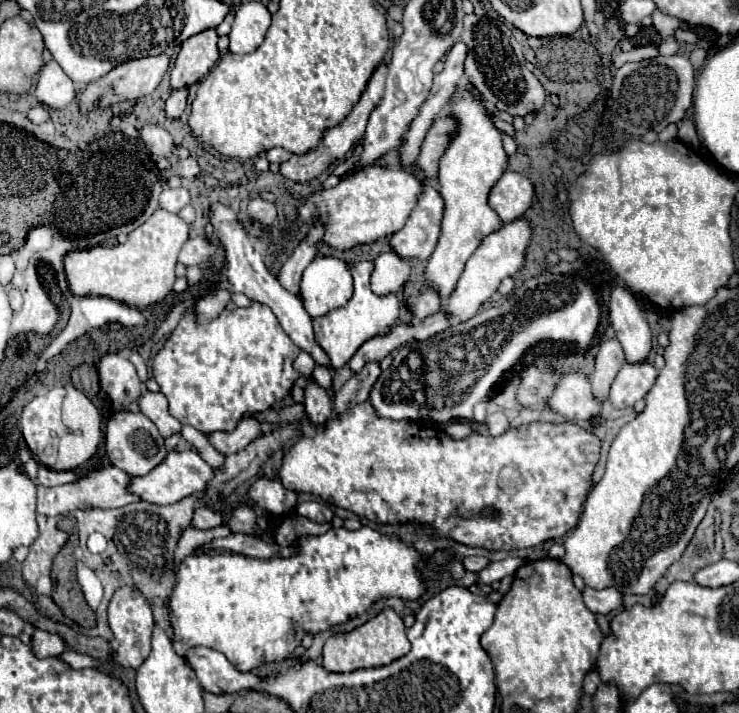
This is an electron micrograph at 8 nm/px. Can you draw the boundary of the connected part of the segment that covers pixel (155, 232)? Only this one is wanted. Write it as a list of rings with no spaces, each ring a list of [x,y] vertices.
[[[157,209],[149,221],[137,227],[125,245],[71,251],[65,257],[65,273],[75,295],[103,295],[131,307],[145,309],[159,303],[173,289],[177,255],[189,239],[189,225],[165,209]]]

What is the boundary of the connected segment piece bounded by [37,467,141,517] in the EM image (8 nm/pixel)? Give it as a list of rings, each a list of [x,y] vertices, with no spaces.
[[[107,467],[101,471],[93,471],[89,477],[83,477],[75,483],[69,485],[59,485],[59,487],[39,487],[37,489],[37,513],[55,517],[55,515],[65,515],[71,513],[79,507],[97,507],[97,509],[115,509],[123,507],[135,501],[141,501],[141,497],[129,493],[129,481],[131,475],[117,469],[117,467]]]

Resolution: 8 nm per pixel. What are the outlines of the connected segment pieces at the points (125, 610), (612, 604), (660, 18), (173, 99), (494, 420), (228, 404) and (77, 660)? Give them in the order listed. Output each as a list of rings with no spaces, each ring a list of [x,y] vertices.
[[[119,587],[108,606],[108,623],[113,629],[113,635],[117,639],[117,649],[113,651],[113,661],[123,665],[123,667],[131,667],[137,669],[151,651],[151,631],[153,631],[153,613],[151,613],[151,605],[149,601],[143,597],[143,593],[139,593],[139,589],[135,587]]]
[[[585,587],[583,591],[583,603],[587,605],[587,609],[591,609],[593,613],[603,613],[607,615],[609,611],[621,607],[621,593],[613,587],[597,591],[591,587]]]
[[[657,9],[657,11],[653,13],[653,27],[659,31],[659,35],[661,35],[663,39],[669,37],[669,35],[673,35],[675,29],[679,29],[679,25],[681,25],[681,21],[679,21],[677,17],[671,17],[671,15],[663,13],[661,9]]]
[[[187,87],[173,91],[169,95],[169,99],[165,101],[165,113],[167,113],[167,117],[171,117],[171,119],[181,117],[183,111],[185,111],[185,105],[187,105]]]
[[[503,413],[489,415],[487,421],[485,421],[485,425],[487,425],[487,429],[489,429],[491,435],[501,435],[501,433],[505,433],[509,429],[509,421],[507,421],[507,417]]]
[[[253,301],[247,309],[224,309],[219,317],[209,323],[197,323],[195,317],[195,313],[187,313],[179,321],[151,365],[153,377],[169,401],[169,413],[183,425],[191,425],[205,435],[213,431],[231,433],[247,415],[271,409],[301,377],[301,373],[293,367],[293,361],[301,349],[289,339],[267,305]]]
[[[65,651],[61,655],[61,659],[65,663],[69,663],[73,669],[85,669],[85,667],[99,667],[101,661],[95,661],[93,657],[87,657],[85,653],[77,653],[77,651]]]

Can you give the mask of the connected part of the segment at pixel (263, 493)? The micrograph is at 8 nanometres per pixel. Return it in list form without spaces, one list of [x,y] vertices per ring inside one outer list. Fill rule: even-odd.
[[[261,477],[255,481],[255,485],[249,491],[249,497],[253,503],[263,507],[271,515],[281,515],[295,507],[297,503],[297,493],[287,491],[279,479],[267,481],[267,477]]]

